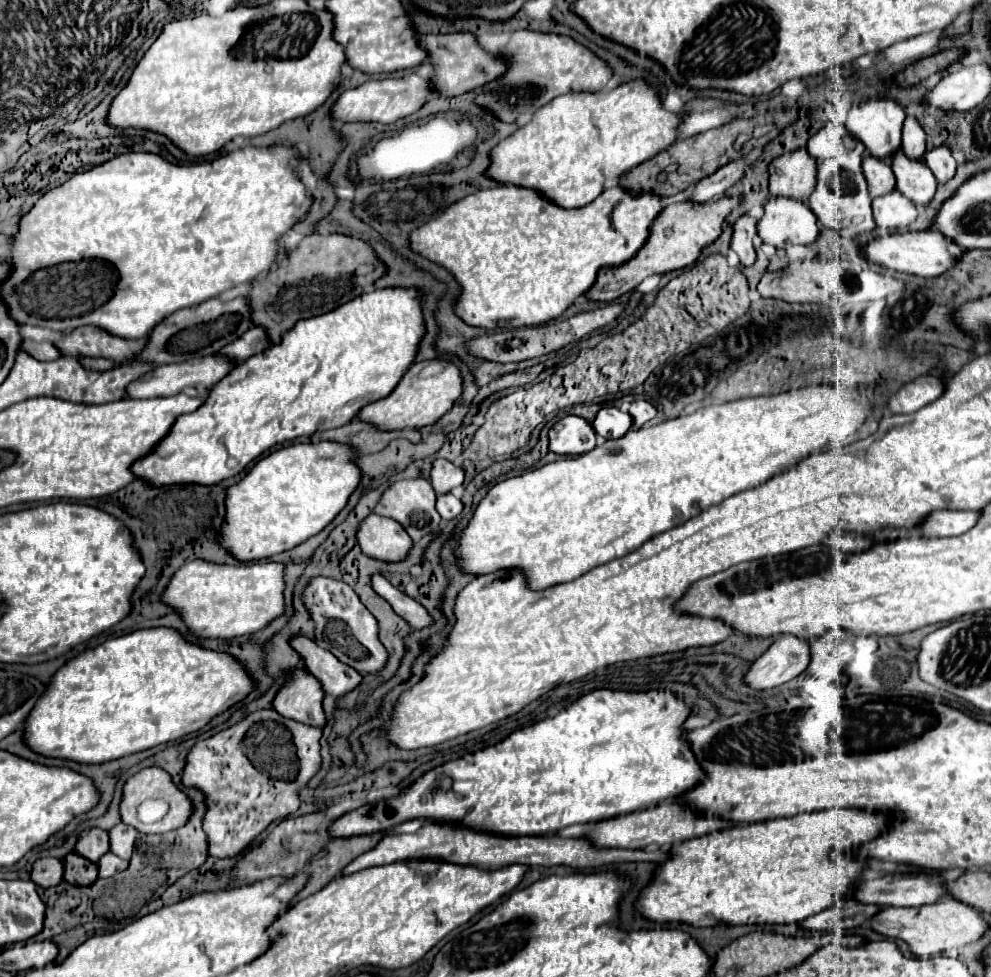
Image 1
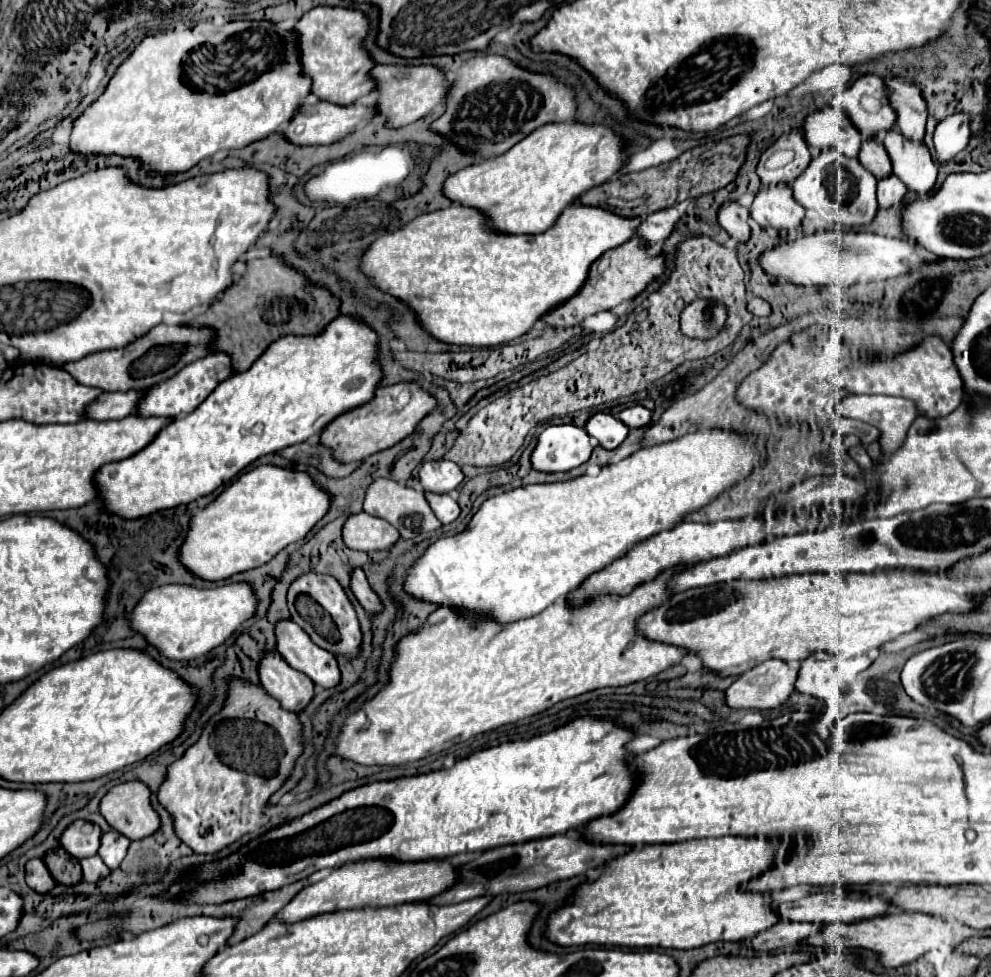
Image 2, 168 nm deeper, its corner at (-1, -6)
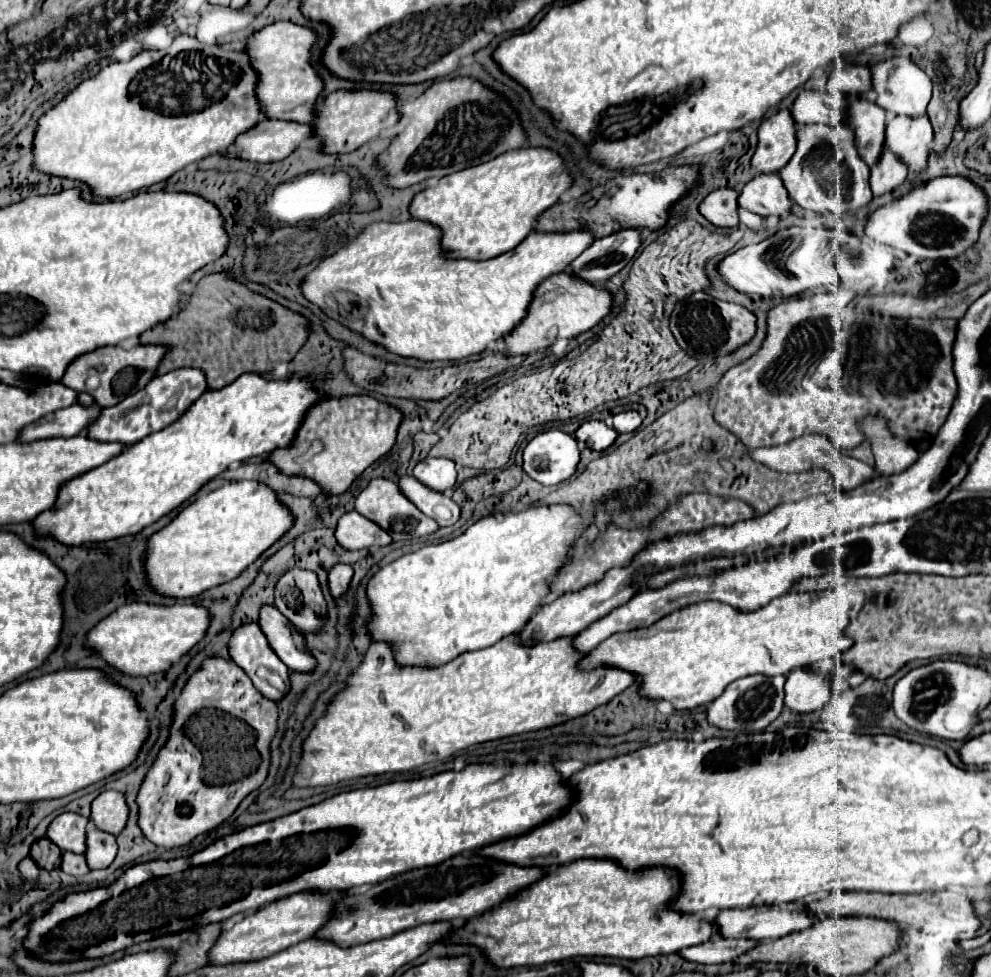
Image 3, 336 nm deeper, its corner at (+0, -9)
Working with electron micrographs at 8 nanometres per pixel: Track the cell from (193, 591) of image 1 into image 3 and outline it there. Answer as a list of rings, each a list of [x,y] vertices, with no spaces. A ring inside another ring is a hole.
[[[132,602],[124,604],[124,608],[116,608],[116,612],[100,620],[100,624],[88,632],[84,646],[94,650],[110,668],[126,676],[148,676],[166,672],[174,662],[178,662],[204,638],[208,622],[206,608],[196,604],[154,606]]]

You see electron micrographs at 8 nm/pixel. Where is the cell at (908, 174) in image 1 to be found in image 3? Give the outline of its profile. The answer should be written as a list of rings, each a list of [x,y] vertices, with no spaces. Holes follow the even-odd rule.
[[[892,116],[886,126],[886,146],[912,170],[924,170],[928,160],[928,144],[932,140],[932,124],[928,116]]]

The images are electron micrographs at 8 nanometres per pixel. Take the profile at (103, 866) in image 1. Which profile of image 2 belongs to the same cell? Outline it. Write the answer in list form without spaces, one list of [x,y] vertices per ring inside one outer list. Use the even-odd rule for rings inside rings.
[[[99,855],[83,859],[81,867],[83,867],[83,881],[87,881],[87,883],[97,883],[97,881],[109,877],[109,873],[111,873],[111,869],[101,861]]]

